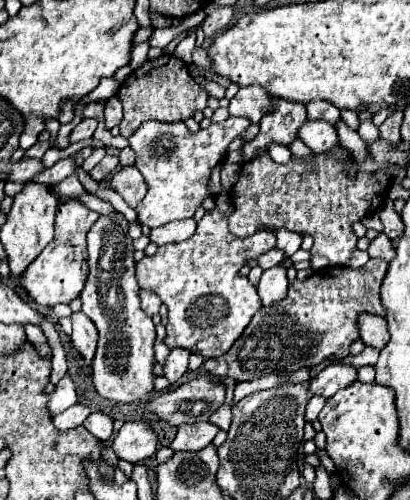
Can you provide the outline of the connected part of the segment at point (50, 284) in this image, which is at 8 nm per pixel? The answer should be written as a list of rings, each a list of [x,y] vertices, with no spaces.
[[[70,202],[70,204],[60,204],[58,206],[54,240],[38,254],[38,258],[26,268],[26,272],[20,278],[22,288],[40,306],[52,306],[52,304],[58,304],[58,302],[68,304],[76,296],[80,296],[84,280],[88,276],[86,230],[90,230],[90,226],[94,224],[94,218],[98,218],[98,214],[88,210],[80,202]]]

